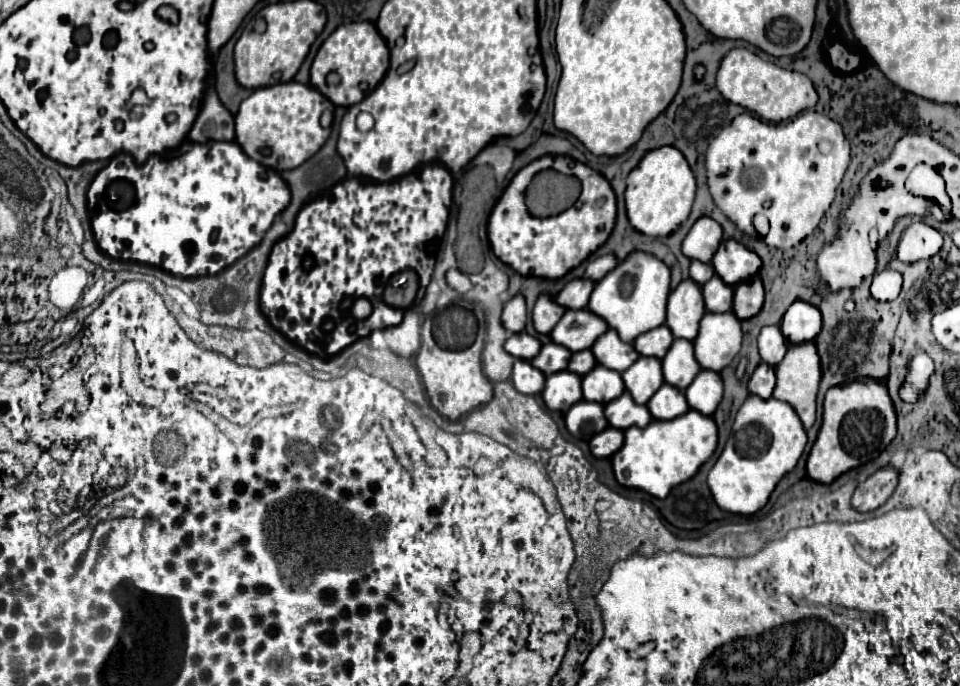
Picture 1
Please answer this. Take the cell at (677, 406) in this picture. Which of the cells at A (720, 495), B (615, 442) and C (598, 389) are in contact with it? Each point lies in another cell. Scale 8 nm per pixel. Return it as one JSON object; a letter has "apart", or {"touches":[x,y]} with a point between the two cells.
{"A":"apart","B":"apart","C":"apart"}

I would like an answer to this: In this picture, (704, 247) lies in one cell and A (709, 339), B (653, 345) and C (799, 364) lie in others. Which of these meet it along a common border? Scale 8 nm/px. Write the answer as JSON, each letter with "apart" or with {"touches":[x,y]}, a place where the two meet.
{"A":"apart","B":"apart","C":"apart"}

